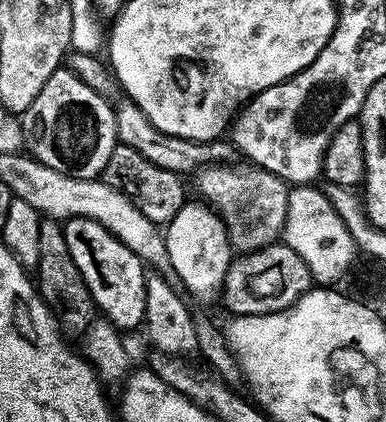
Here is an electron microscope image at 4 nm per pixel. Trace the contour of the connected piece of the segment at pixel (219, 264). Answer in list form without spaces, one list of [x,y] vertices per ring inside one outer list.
[[[186,202],[168,223],[163,235],[172,275],[177,275],[185,283],[184,291],[189,291],[197,299],[198,305],[209,306],[212,300],[218,299],[221,284],[225,281],[231,259],[231,245],[221,217],[210,205],[196,203]]]

